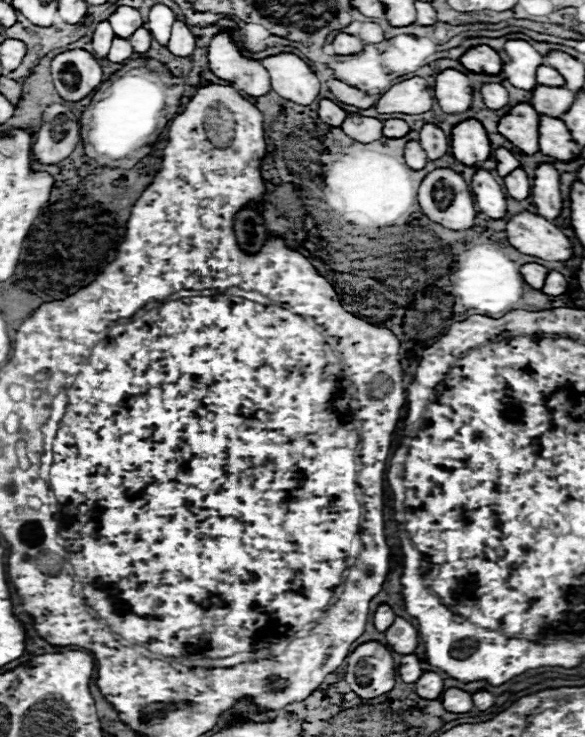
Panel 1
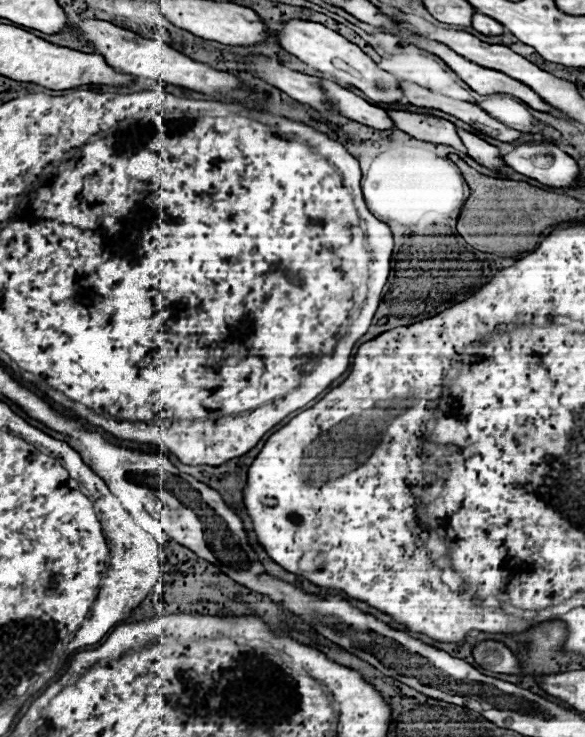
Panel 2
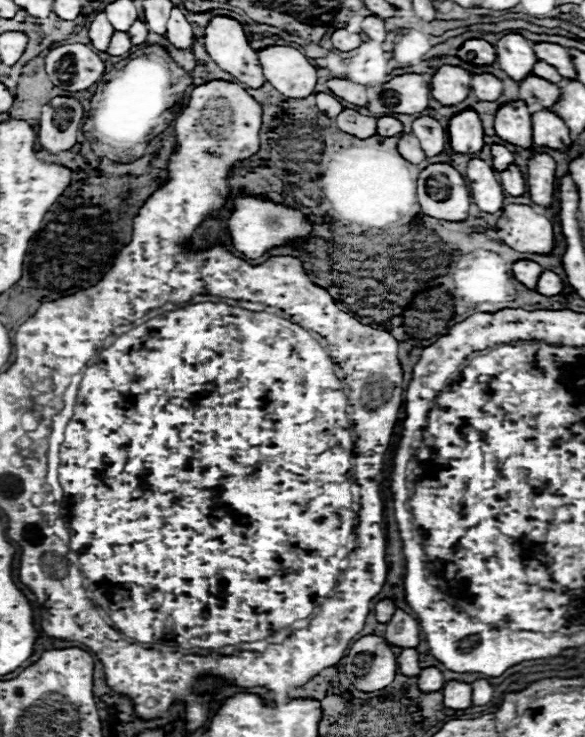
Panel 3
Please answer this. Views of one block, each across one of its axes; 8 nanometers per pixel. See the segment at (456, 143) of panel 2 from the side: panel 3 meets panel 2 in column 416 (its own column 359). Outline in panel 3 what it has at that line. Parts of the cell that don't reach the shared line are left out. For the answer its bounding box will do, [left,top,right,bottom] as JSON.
[336,108,376,140]

